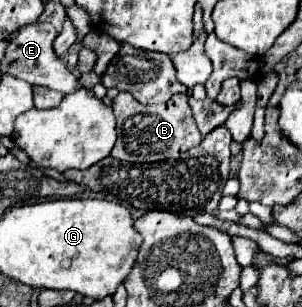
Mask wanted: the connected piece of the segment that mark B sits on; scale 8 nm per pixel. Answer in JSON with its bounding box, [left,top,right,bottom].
[111,92,201,162]

